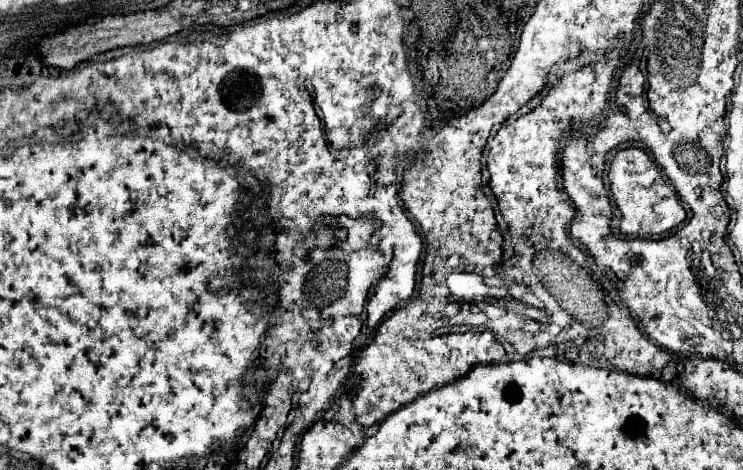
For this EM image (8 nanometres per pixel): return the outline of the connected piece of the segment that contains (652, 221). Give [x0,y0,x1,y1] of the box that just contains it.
[610,148,686,236]

